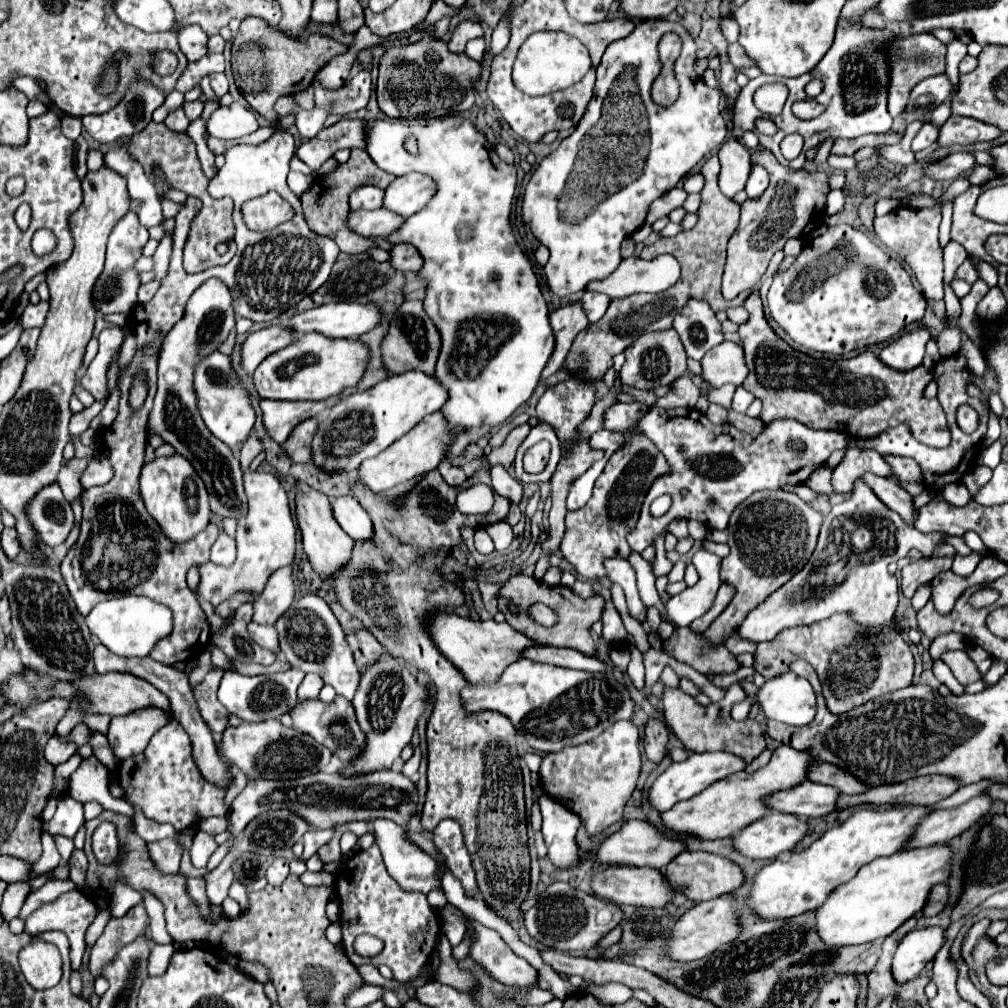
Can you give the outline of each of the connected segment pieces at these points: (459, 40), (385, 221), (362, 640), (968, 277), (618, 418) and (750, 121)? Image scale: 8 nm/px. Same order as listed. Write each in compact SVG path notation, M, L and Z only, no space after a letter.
M465 20L465 22L461 22L461 24L455 28L453 38L451 38L451 42L449 42L449 48L451 48L451 52L461 54L461 52L465 52L465 44L467 44L469 40L481 38L483 34L485 34L485 32L483 32L483 28L481 28L479 22Z
M385 208L379 210L349 210L347 216L347 228L357 232L359 236L371 238L371 236L387 236L395 232L399 224L403 224L405 218L395 216L393 212L387 212Z
M365 628L361 630L355 630L357 632L357 638L359 638L359 646L361 646L361 652L371 660L371 664L381 656L381 644L377 642L377 638L373 638L373 634L369 634Z
M969 258L957 268L957 278L965 280L965 282L969 282L969 284L975 284L975 282L977 282L979 276L977 276L977 272L975 272L975 268L973 268L973 264L971 264Z
M617 402L605 410L603 428L613 430L613 432L627 432L627 428L631 428L631 424L635 424L635 420L643 416L643 412L647 412L645 404Z
M761 74L759 78L749 80L749 84L741 90L741 94L739 94L737 102L735 102L735 114L733 114L733 120L737 124L737 136L741 136L745 130L753 130L753 132L757 130L755 128L755 120L763 118L763 114L755 108L753 94L755 94L755 90L759 86L763 86L767 82L775 82L775 80L779 80L779 78L777 76L765 76L765 74Z

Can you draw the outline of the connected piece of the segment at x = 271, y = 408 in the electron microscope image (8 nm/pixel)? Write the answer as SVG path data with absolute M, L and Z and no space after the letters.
M339 398L323 400L323 402L275 402L275 400L259 400L259 408L263 412L263 426L271 440L283 444L295 424L317 416L331 408L331 404L339 402Z

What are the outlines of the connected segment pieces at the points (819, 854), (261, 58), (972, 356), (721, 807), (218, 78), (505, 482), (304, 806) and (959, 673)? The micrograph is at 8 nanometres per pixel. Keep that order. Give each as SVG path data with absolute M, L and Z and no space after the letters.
M899 804L887 810L857 810L847 822L827 830L809 848L801 852L791 852L787 856L775 858L771 864L763 866L751 886L747 896L747 906L761 920L787 920L809 910L819 908L827 898L831 888L851 880L857 870L879 856L891 856L903 848L903 840L911 836L915 822L927 814L927 808L899 808Z
M245 18L241 28L233 40L231 50L231 68L235 76L235 84L245 100L269 122L277 122L279 116L273 110L273 104L279 96L295 94L311 86L315 74L337 55L344 54L348 46L327 38L321 32L307 34L303 38L287 36L279 30L279 26L271 26L261 18Z
M958 328L961 335L961 352L967 356L967 360L969 360L969 368L977 374L977 376L983 376L983 372L985 372L985 358L983 358L983 352L965 336L965 331Z
M781 744L773 752L773 758L765 768L757 770L755 774L743 772L743 778L739 778L739 774L731 774L731 776L711 784L707 790L703 790L695 798L687 800L687 802L677 802L673 808L663 812L661 822L667 830L673 830L675 834L689 834L689 836L695 836L701 840L729 838L739 828L745 828L747 824L751 824L751 820L759 820L759 816L767 814L767 808L763 808L763 804L759 804L759 800L763 796L767 796L767 792L775 792L777 788L787 788L791 784L799 784L799 780L807 778L807 768L809 768L811 760L813 760L813 756L809 756L807 752L795 752L795 748Z
M211 74L211 88L213 88L213 92L215 92L219 98L221 98L223 94L227 94L229 86L227 86L225 74Z
M493 466L491 468L491 478L493 478L493 490L505 498L509 498L511 502L519 504L523 498L523 486L509 476L509 472L503 466Z
M381 770L371 774L343 776L343 774L327 774L315 772L311 776L281 782L281 780L251 780L245 790L233 800L229 810L229 830L239 834L245 826L267 810L283 810L295 812L303 818L311 828L335 828L353 820L375 820L387 818L399 826L407 826L413 816L413 808L417 808L417 790L413 782L397 772Z
M949 650L949 652L943 652L941 654L941 660L953 670L955 678L967 686L971 682L977 682L981 676L979 676L979 670L971 658L969 658L967 652L962 650Z

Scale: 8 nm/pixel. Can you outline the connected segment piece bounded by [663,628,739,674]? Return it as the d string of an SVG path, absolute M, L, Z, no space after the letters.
M679 628L671 638L663 640L663 650L703 674L731 674L739 668L735 656L725 646L711 646L689 628Z

